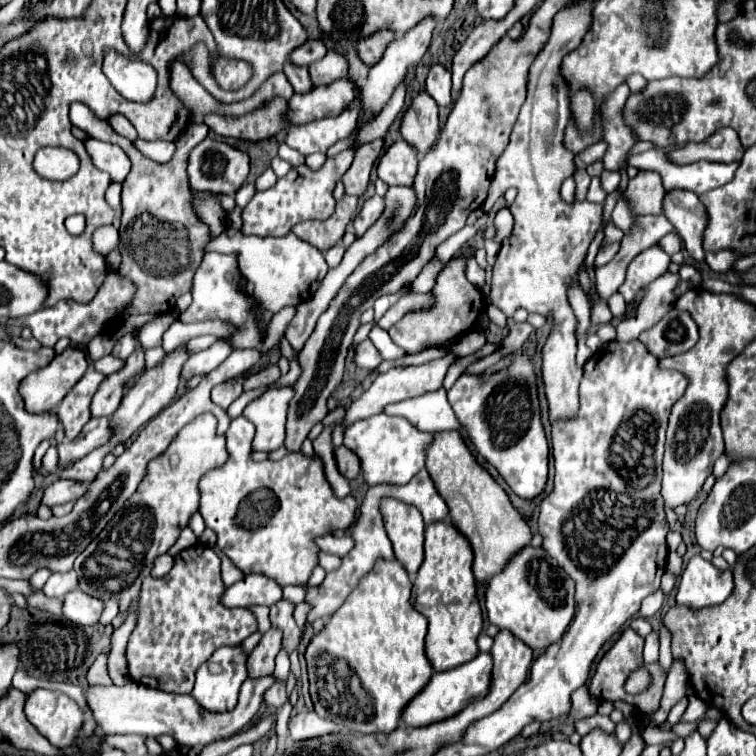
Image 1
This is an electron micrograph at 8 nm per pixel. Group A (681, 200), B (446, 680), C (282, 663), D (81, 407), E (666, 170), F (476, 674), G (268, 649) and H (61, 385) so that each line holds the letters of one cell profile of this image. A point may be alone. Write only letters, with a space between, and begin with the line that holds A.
A
B F
C
D
E
G
H

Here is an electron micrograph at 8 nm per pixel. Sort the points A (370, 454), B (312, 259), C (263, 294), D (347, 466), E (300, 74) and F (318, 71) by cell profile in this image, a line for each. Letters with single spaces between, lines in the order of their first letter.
A
B C
D
E
F

